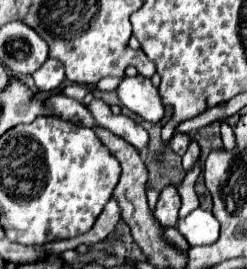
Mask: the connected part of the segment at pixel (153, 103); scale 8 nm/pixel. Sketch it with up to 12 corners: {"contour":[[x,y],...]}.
{"contour":[[124,78],[120,102],[146,122],[164,118],[150,78]]}

